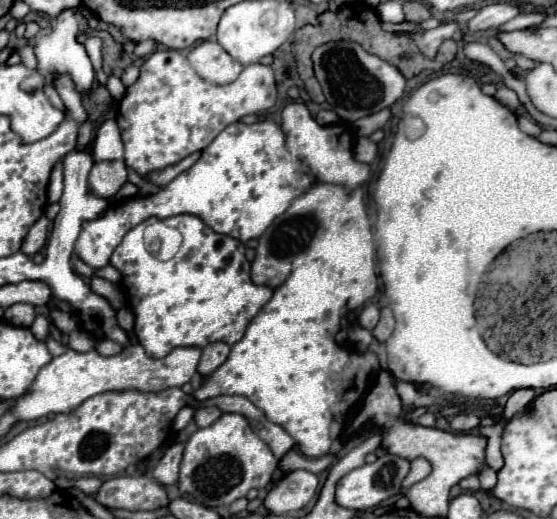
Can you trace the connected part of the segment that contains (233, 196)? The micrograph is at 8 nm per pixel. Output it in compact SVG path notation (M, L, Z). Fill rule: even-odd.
M235 122L203 150L201 158L189 170L181 172L155 196L111 200L99 218L81 226L75 254L91 268L105 268L109 266L113 250L131 228L151 216L169 218L177 214L201 216L201 220L215 232L247 242L259 238L267 226L289 208L291 200L295 200L299 192L305 192L313 182L315 180L307 168L285 148L285 134L275 122Z

